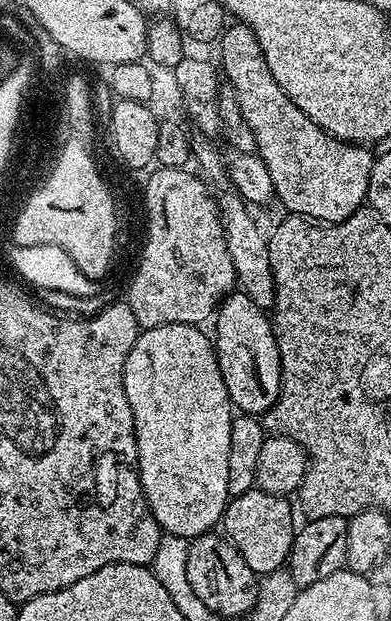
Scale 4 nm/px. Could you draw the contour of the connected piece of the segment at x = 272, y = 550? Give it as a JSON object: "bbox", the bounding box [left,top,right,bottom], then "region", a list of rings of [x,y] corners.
{"bbox":[223,486,295,574],"region":[[[255,486],[250,492],[232,497],[226,504],[223,517],[224,535],[235,546],[235,550],[243,554],[243,562],[247,562],[253,572],[268,574],[286,567],[295,535],[293,508],[289,502],[284,496],[267,494]]]}

